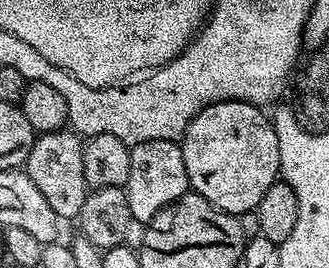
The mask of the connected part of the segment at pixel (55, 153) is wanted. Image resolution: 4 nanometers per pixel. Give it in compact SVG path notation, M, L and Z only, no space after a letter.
M74 130L41 133L35 139L24 165L28 178L36 182L40 194L44 194L48 206L52 206L52 210L56 210L60 218L66 218L66 216L76 218L80 210L84 210L88 189L84 178L83 143L83 137Z

